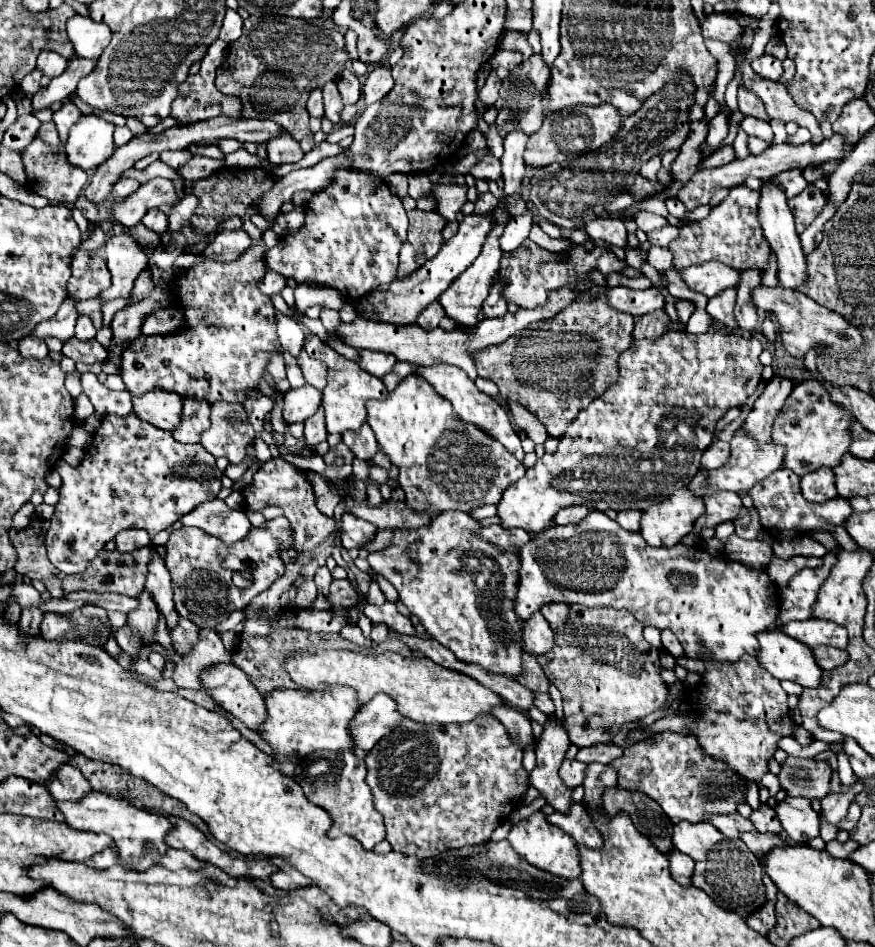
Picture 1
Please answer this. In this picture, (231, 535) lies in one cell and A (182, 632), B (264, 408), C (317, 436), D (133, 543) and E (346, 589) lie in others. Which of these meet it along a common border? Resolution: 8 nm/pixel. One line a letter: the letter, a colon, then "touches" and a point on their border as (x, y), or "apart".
A: apart
B: apart
C: apart
D: apart
E: apart

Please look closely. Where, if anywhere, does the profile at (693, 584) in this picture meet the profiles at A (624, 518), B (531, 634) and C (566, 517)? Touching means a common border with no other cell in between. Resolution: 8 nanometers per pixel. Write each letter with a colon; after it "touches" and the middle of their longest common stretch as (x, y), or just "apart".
A: touches (625, 528)
B: touches (532, 614)
C: touches (572, 523)

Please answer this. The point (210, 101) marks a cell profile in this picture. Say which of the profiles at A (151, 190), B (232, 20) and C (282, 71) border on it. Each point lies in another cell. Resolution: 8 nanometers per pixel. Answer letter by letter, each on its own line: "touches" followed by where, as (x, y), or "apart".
A: apart
B: touches (223, 40)
C: touches (224, 92)

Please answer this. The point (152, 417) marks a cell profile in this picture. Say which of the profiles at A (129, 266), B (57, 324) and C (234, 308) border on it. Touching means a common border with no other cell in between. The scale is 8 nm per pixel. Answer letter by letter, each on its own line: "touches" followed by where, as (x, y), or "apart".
A: apart
B: apart
C: touches (162, 389)

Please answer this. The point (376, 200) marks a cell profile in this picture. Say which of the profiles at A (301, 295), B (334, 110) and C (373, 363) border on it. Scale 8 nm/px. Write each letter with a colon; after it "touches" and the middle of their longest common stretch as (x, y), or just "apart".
A: touches (326, 287)
B: apart
C: apart

